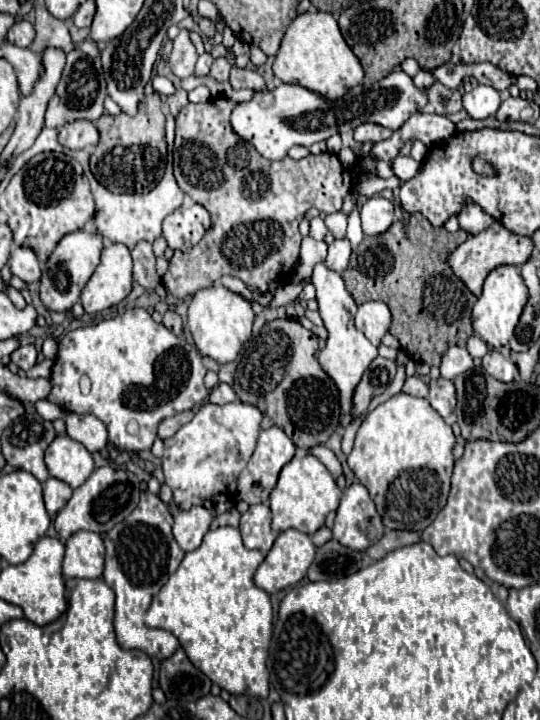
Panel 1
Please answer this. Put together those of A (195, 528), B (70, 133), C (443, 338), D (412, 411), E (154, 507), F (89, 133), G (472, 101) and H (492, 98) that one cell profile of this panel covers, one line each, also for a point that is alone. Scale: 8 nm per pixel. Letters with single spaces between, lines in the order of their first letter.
A
B F
C
D
E
G H

